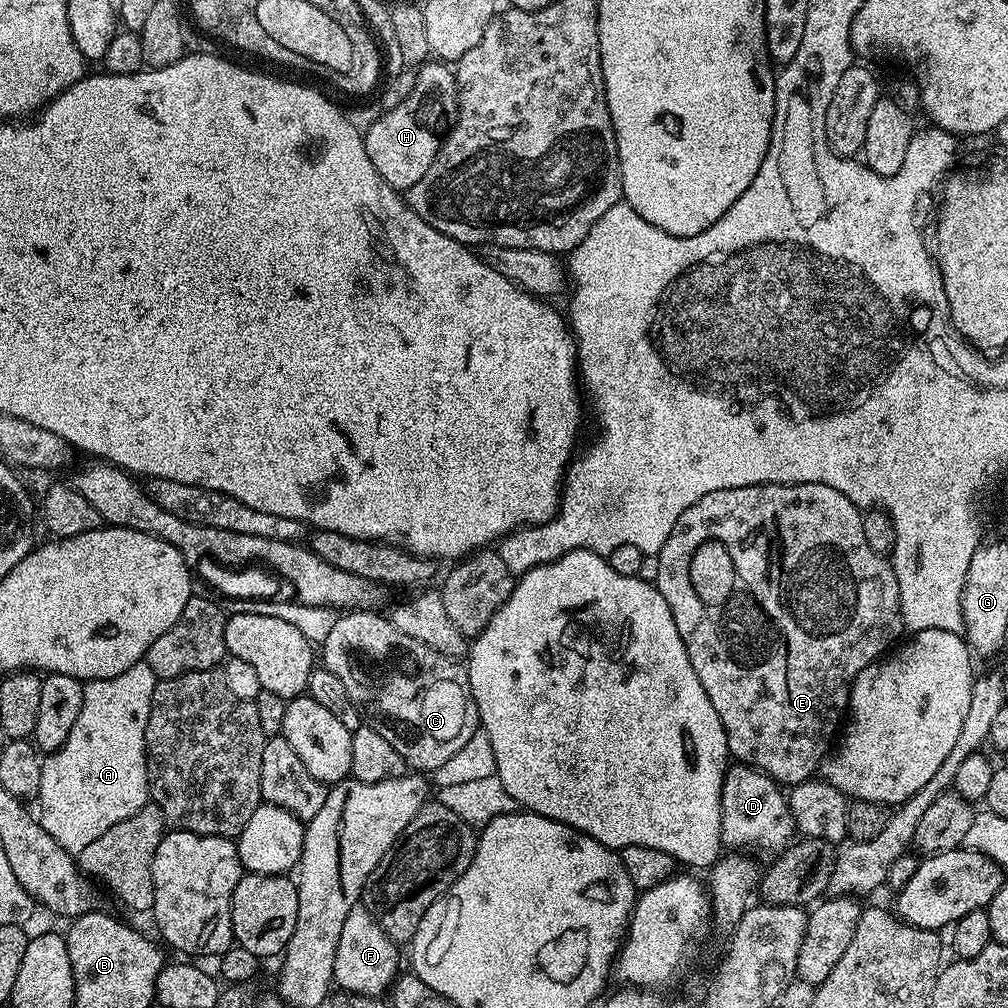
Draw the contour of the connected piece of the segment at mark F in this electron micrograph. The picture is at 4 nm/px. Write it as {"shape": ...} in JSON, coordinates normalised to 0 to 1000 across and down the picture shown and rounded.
{"shape":[[[360,896],[353,897],[347,907],[343,907],[343,916],[339,918],[339,927],[335,931],[335,946],[331,946],[329,967],[332,979],[356,988],[380,989],[398,963],[396,943],[393,934],[379,923]]]}

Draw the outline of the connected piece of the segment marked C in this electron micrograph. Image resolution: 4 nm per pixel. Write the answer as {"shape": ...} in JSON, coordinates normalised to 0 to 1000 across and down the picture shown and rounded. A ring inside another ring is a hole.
{"shape":[[[345,605],[334,610],[331,621],[327,624],[327,630],[319,640],[319,646],[321,646],[319,659],[331,669],[335,669],[335,673],[339,673],[339,677],[343,680],[343,688],[348,692],[349,697],[360,707],[364,717],[371,724],[375,724],[375,728],[379,728],[379,732],[383,732],[383,736],[387,736],[387,740],[395,744],[395,748],[399,748],[402,759],[414,767],[429,768],[433,762],[449,752],[450,748],[454,747],[454,744],[457,744],[476,722],[476,709],[472,706],[468,686],[464,684],[464,665],[459,658],[453,657],[449,652],[432,647],[427,641],[415,637],[415,633],[407,633],[407,629],[399,629],[399,625],[395,625],[395,621],[391,621],[384,610],[376,611],[377,609],[373,605]]]}

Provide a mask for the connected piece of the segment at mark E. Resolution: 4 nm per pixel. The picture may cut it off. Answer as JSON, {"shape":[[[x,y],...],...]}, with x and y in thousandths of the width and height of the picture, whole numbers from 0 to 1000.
{"shape":[[[749,480],[724,486],[708,486],[688,498],[688,502],[685,502],[671,515],[665,534],[661,534],[650,556],[651,584],[657,593],[661,593],[665,609],[669,609],[669,621],[673,621],[673,629],[677,629],[685,661],[688,661],[688,669],[692,669],[692,677],[696,677],[700,692],[704,692],[708,704],[712,704],[712,712],[716,712],[725,753],[751,762],[775,780],[795,778],[807,773],[814,765],[834,725],[835,715],[843,702],[846,677],[855,665],[859,665],[859,661],[874,654],[882,646],[880,643],[892,633],[893,627],[898,626],[893,612],[891,573],[884,559],[863,542],[857,529],[854,505],[843,498],[839,490],[831,490],[831,486],[823,486],[823,482],[814,480]]]}

